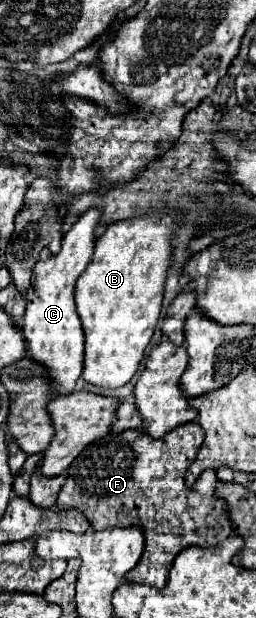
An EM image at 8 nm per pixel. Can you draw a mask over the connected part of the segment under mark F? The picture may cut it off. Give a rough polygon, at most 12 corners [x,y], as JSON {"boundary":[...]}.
{"boundary":[[190,421],[90,443],[60,509],[140,525],[126,581],[162,587],[174,557],[230,533],[216,471],[184,485],[204,439]]}

